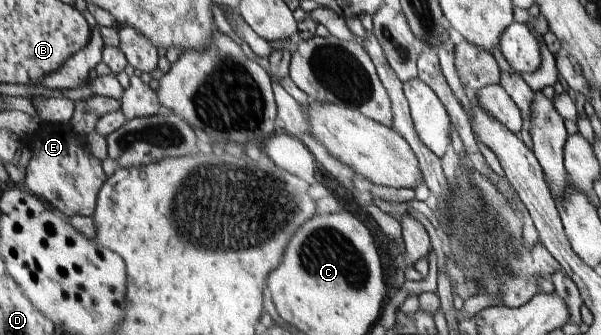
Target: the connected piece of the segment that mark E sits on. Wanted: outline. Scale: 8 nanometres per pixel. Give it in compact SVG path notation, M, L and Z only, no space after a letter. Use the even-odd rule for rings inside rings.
M43 123L29 140L32 156L22 186L66 217L92 216L101 185L107 180L102 161L85 148L84 137L70 125Z

